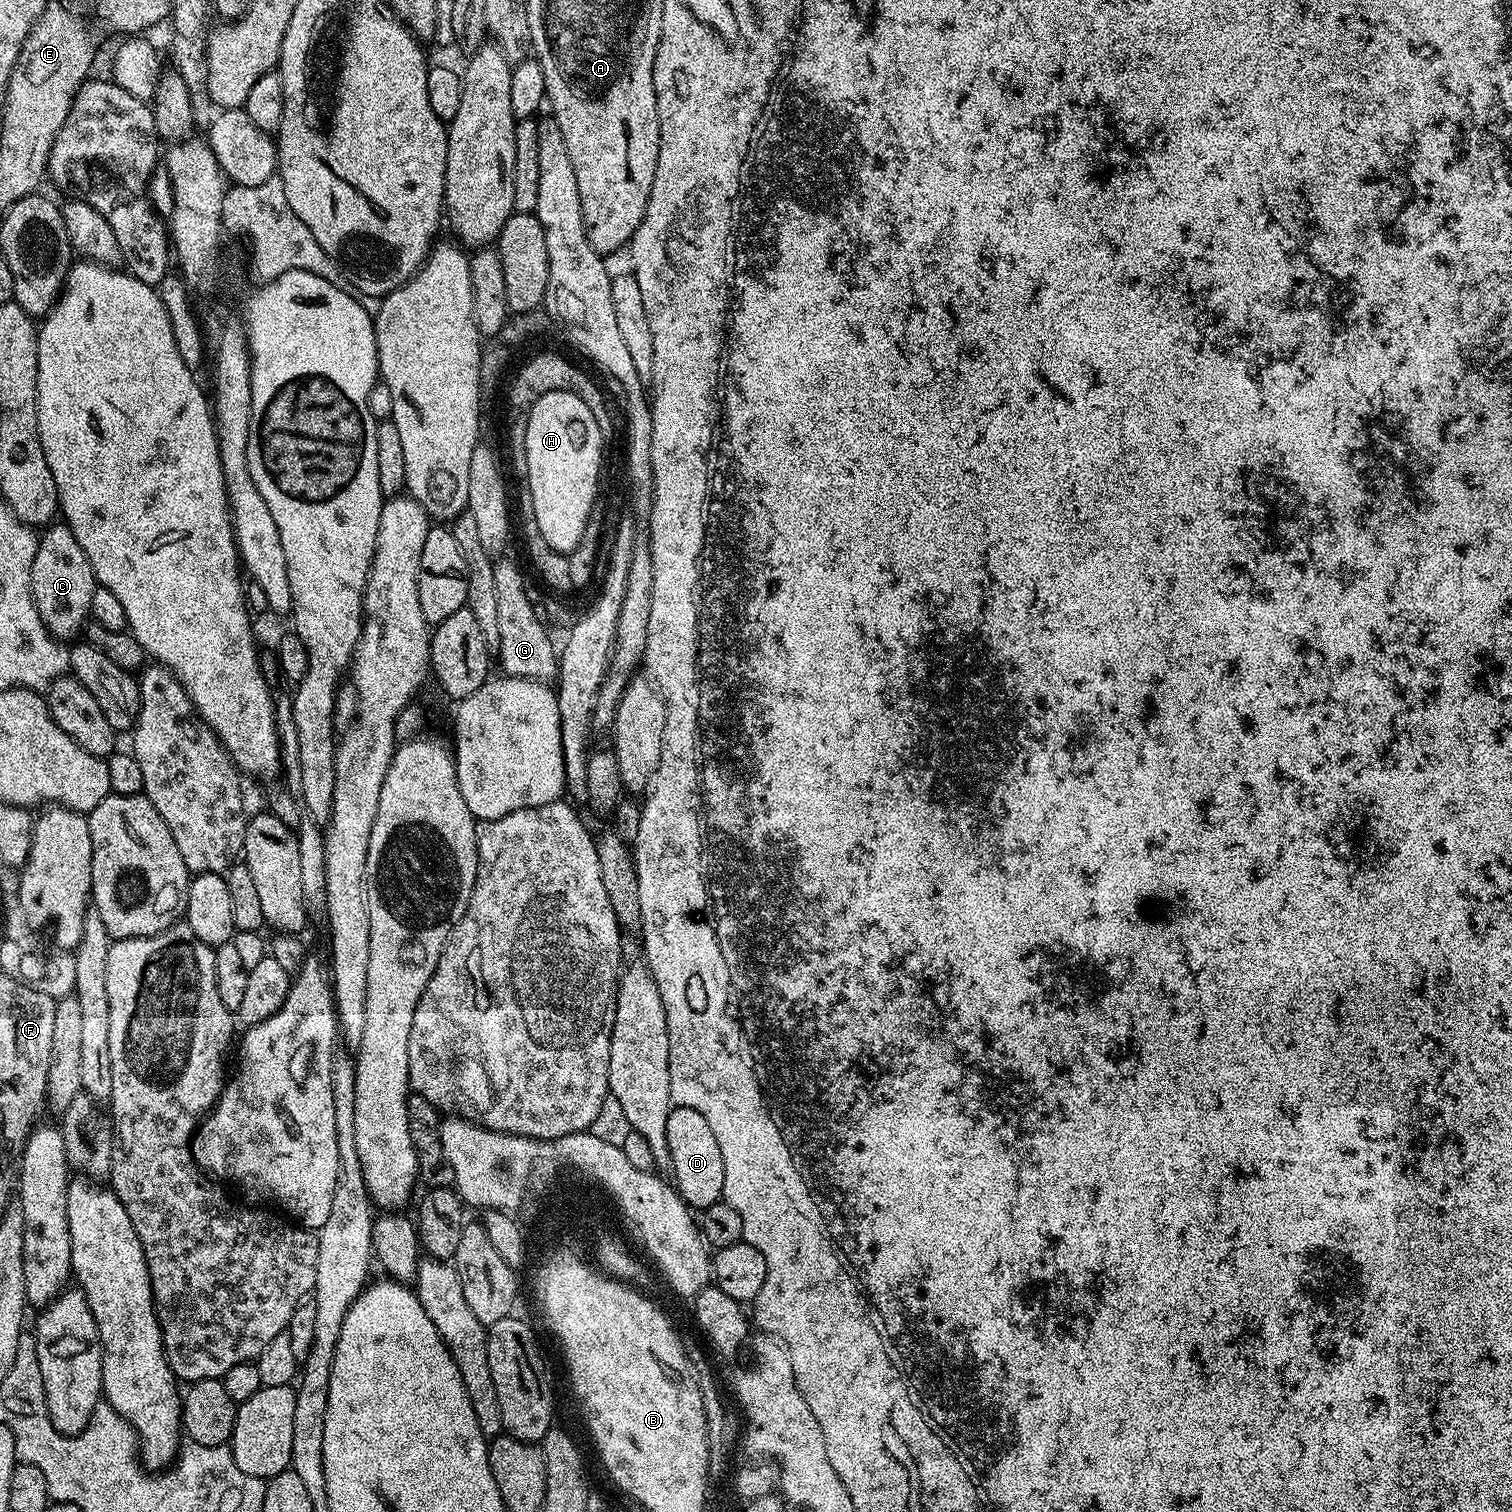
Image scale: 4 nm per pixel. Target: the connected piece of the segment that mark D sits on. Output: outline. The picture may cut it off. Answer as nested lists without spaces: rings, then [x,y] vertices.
[[[673,1107],[666,1121],[666,1142],[669,1144],[670,1171],[672,1170],[672,1176],[676,1179],[674,1188],[685,1205],[692,1210],[703,1210],[706,1206],[721,1203],[724,1195],[722,1150],[718,1150],[718,1141],[714,1138],[714,1130],[710,1130],[706,1118],[702,1118],[702,1114],[698,1114],[698,1110]]]

